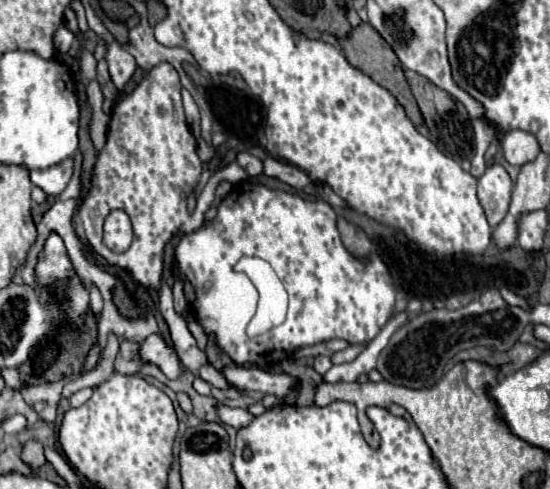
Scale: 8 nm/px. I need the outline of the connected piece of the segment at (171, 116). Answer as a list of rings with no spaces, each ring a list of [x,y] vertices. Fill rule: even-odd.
[[[164,62],[152,68],[134,92],[120,96],[118,112],[114,112],[114,120],[110,120],[108,126],[106,144],[102,152],[98,152],[92,168],[92,186],[78,208],[78,218],[82,220],[88,244],[108,264],[124,268],[136,284],[144,286],[146,290],[160,292],[160,314],[168,322],[178,360],[194,374],[208,364],[208,358],[196,346],[196,340],[188,332],[184,318],[174,312],[172,294],[164,294],[166,288],[162,284],[162,260],[164,246],[176,232],[190,234],[200,226],[198,220],[190,218],[186,208],[186,198],[196,188],[200,172],[202,162],[196,154],[196,138],[192,136],[184,118],[180,78],[174,66]],[[116,208],[124,210],[134,226],[134,240],[122,254],[112,252],[102,240],[102,224],[108,212]]]

